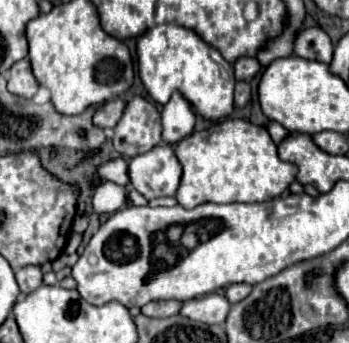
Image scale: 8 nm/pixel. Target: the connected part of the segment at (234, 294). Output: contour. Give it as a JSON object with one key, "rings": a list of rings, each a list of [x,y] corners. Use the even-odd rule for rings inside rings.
{"rings":[[[230,284],[230,286],[226,288],[226,298],[228,298],[232,304],[236,304],[238,300],[244,300],[244,298],[250,294],[250,290],[252,290],[250,284]]]}

